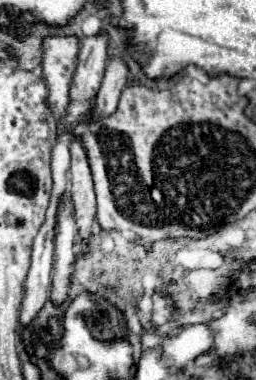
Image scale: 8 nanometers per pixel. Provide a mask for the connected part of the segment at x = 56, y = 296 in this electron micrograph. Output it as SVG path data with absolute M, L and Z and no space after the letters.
M61 205L59 217L57 217L57 237L55 237L55 247L57 247L57 259L55 259L55 277L53 277L53 287L51 287L51 299L53 303L63 303L67 299L67 291L71 285L71 273L75 265L75 221L71 211Z

